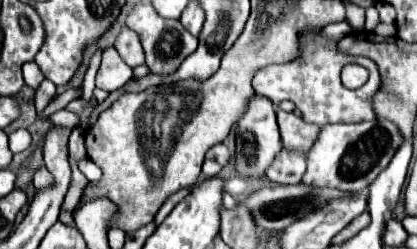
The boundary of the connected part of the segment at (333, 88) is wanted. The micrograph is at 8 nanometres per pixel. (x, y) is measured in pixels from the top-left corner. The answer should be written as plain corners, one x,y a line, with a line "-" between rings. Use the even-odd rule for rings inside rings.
306,32
302,36
302,46
304,46
302,56
298,60
282,66
266,66
256,72
252,80
256,94
268,98
274,106
278,106
284,100
292,100
296,108
300,108
302,118
306,122
314,122
320,126
336,124
336,122
374,120
376,114
370,106
370,100
380,86
380,74
376,70
376,64
372,64
372,60
364,56
344,56
342,52
338,52
336,42
328,42
320,38
318,32
-
350,62
362,64
370,72
368,82
358,90
348,90
340,82
340,70

